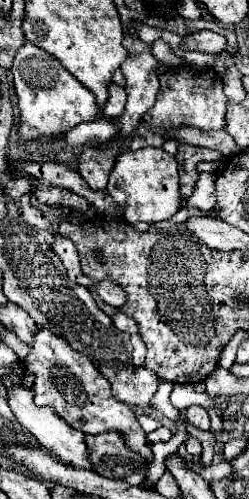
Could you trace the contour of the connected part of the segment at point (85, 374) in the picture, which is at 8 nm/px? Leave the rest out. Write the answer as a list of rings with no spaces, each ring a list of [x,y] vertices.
[[[45,327],[39,329],[23,365],[27,371],[35,373],[33,391],[35,403],[39,407],[53,407],[59,417],[63,417],[71,427],[83,433],[99,435],[105,431],[119,431],[131,451],[139,453],[147,463],[153,461],[151,445],[133,409],[125,403],[119,403],[111,395],[111,385],[107,383],[107,379],[103,379],[103,375],[99,375],[99,371],[95,371],[91,359],[85,359],[85,355],[79,355],[75,349],[71,349],[67,341],[59,339],[57,335],[51,335],[51,331]]]

